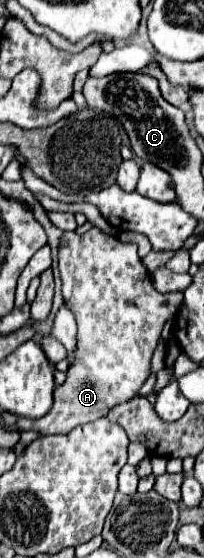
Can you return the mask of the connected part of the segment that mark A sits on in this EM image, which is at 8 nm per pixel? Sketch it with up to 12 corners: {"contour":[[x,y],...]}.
{"contour":[[97,227],[63,233],[63,301],[79,347],[41,419],[69,433],[135,397],[163,325],[137,255]]}

